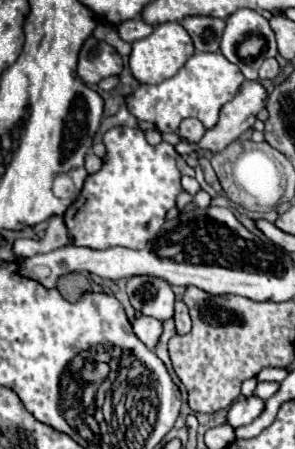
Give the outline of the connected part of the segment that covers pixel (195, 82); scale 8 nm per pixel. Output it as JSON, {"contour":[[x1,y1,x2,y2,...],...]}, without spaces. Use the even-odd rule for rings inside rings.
{"contour":[[196,53,174,77,158,85,140,85,126,99,126,105,132,115,136,115,140,121,154,123,162,133,176,131,180,121,186,117,196,117,204,123,204,127,210,129,218,119,220,107,234,99,236,91,240,91,240,83,244,83,244,75,240,75,240,69,224,59,222,53]]}

